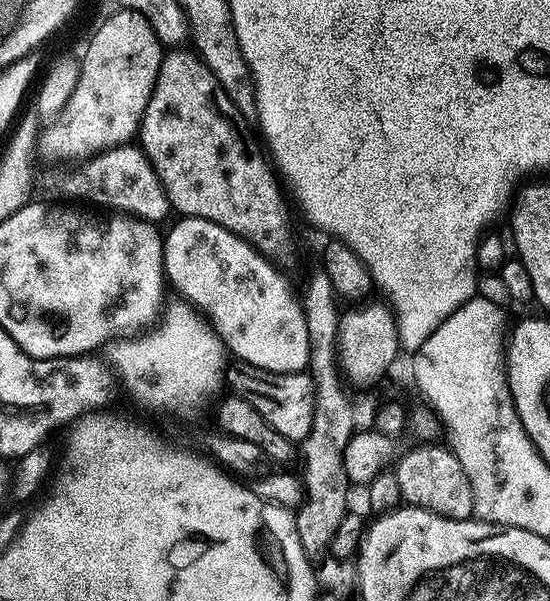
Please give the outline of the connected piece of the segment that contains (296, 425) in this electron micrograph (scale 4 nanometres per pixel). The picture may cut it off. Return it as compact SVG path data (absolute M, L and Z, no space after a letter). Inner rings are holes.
M233 364L230 369L230 389L236 395L246 395L252 406L286 439L302 443L310 435L310 423L315 413L315 383L308 371L302 373L271 373L253 365Z

